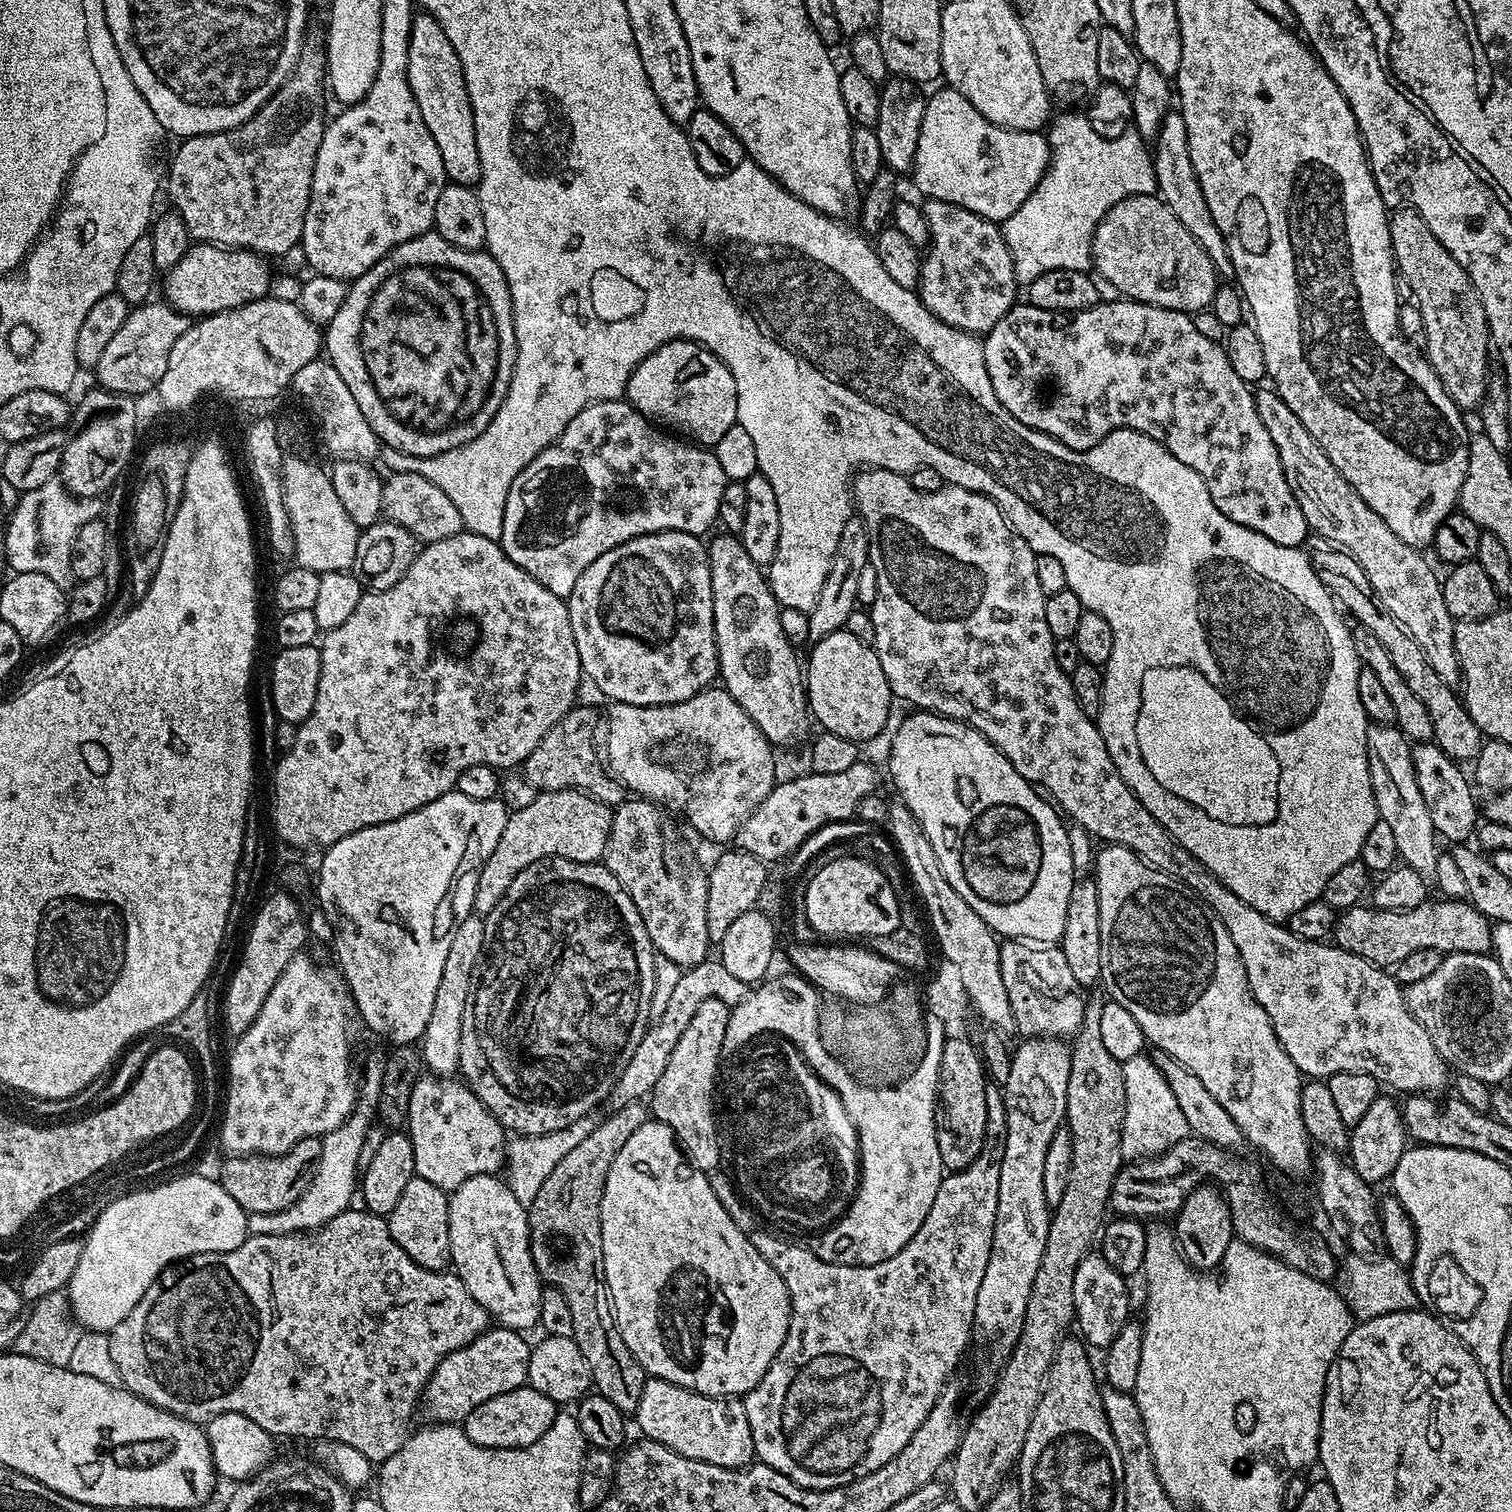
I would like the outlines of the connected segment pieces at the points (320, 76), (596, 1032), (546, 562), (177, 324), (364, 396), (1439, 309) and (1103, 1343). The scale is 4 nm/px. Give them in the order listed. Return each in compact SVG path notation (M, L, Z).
M311 40L301 47L300 57L280 91L246 122L225 132L189 136L179 141L180 149L173 154L168 168L168 196L172 199L171 207L186 222L193 241L258 252L265 258L284 256L299 245L306 206L310 202L314 162L326 127L326 48L321 41L319 44Z
M547 856L544 860L526 866L510 882L510 890L502 894L498 906L483 917L484 943L488 946L488 972L484 972L484 984L480 984L480 996L472 996L472 1008L466 1008L462 1018L462 1046L460 1047L459 1075L475 1096L498 1118L498 1122L509 1133L516 1136L537 1136L550 1134L554 1130L562 1130L562 1126L570 1126L578 1122L578 1118L589 1115L599 1104L607 1101L622 1070L626 1070L626 1062L634 1058L634 1050L638 1050L638 1042L646 1034L650 1023L651 994L654 993L654 966L657 953L646 934L646 926L642 922L642 914L634 906L634 902L626 894L626 890L610 874L603 863L583 864L567 860L561 856Z
M627 399L603 400L578 413L560 437L514 478L498 543L519 568L542 582L550 594L566 598L582 570L614 550L614 546L622 546L622 542L655 532L685 532L699 537L704 532L711 533L712 523L715 525L718 520L722 490L728 482L715 451L661 430Z
M145 302L129 311L122 330L114 334L102 358L98 358L98 366L94 370L95 383L107 392L133 398L140 398L143 392L151 393L160 383L162 374L166 374L174 342L178 342L178 338L182 338L182 334L186 334L190 327L189 317L183 312L176 311L166 302L152 303Z
M434 230L423 232L418 238L410 238L394 246L394 250L390 250L377 264L370 266L366 274L349 283L345 301L326 324L322 344L326 349L328 363L334 366L334 370L338 370L338 374L342 374L342 382L346 382L350 394L354 394L358 410L362 410L366 422L370 422L370 430L374 430L376 439L383 447L402 450L402 454L415 456L437 456L446 450L462 448L474 438L478 438L478 434L482 434L486 426L490 426L498 406L506 398L510 378L514 374L516 335L510 290L502 274L502 266L498 266L498 262L494 262L494 258L486 250L462 250L458 246L450 246L450 242L446 242L446 238L442 238Z
M1400 206L1400 209L1393 211L1388 217L1388 229L1390 230L1390 242L1392 243L1392 256L1396 259L1396 267L1399 275L1408 283L1408 288L1413 292L1414 303L1420 308L1422 322L1424 323L1424 343L1422 345L1425 356L1431 362L1432 367L1440 376L1444 388L1450 393L1451 398L1461 409L1468 410L1468 407L1475 407L1484 394L1485 382L1487 380L1488 350L1491 351L1491 332L1485 308L1481 306L1479 299L1474 295L1469 275L1463 266L1453 258L1450 250L1434 238L1430 226L1418 214L1414 208Z
M1089 1254L1078 1262L1078 1270L1074 1274L1074 1324L1080 1327L1079 1335L1089 1349L1108 1348L1110 1342L1118 1338L1122 1326L1128 1324L1128 1284L1124 1275L1110 1266L1100 1254Z

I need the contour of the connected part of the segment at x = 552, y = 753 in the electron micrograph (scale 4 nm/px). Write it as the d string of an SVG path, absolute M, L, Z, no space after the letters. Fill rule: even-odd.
M574 706L550 729L534 746L534 750L524 759L522 771L533 784L533 789L553 792L563 788L579 788L587 796L593 796L598 802L615 806L626 798L626 789L615 776L606 771L598 755L598 744L592 741L592 727L596 716L588 708Z

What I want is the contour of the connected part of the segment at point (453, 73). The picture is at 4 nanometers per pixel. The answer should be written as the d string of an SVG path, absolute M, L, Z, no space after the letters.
M420 10L412 17L410 46L406 58L406 78L422 110L422 122L438 145L442 154L445 177L454 184L475 185L480 178L478 162L478 138L474 138L474 116L470 106L470 94L466 94L466 78L462 74L462 62L458 62L458 50L454 50L446 30L428 11Z

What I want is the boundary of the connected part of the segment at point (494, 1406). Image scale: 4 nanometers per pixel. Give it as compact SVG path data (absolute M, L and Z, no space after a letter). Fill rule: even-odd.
M530 1387L506 1390L506 1394L498 1394L482 1406L474 1406L470 1414L462 1421L466 1438L478 1446L487 1448L521 1448L530 1446L530 1442L538 1442L546 1430L554 1422L558 1406L546 1394L538 1394L538 1390Z

